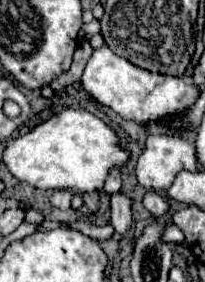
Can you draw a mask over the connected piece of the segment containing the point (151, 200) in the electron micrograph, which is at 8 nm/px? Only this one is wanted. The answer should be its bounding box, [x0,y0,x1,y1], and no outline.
[143,192,169,216]

